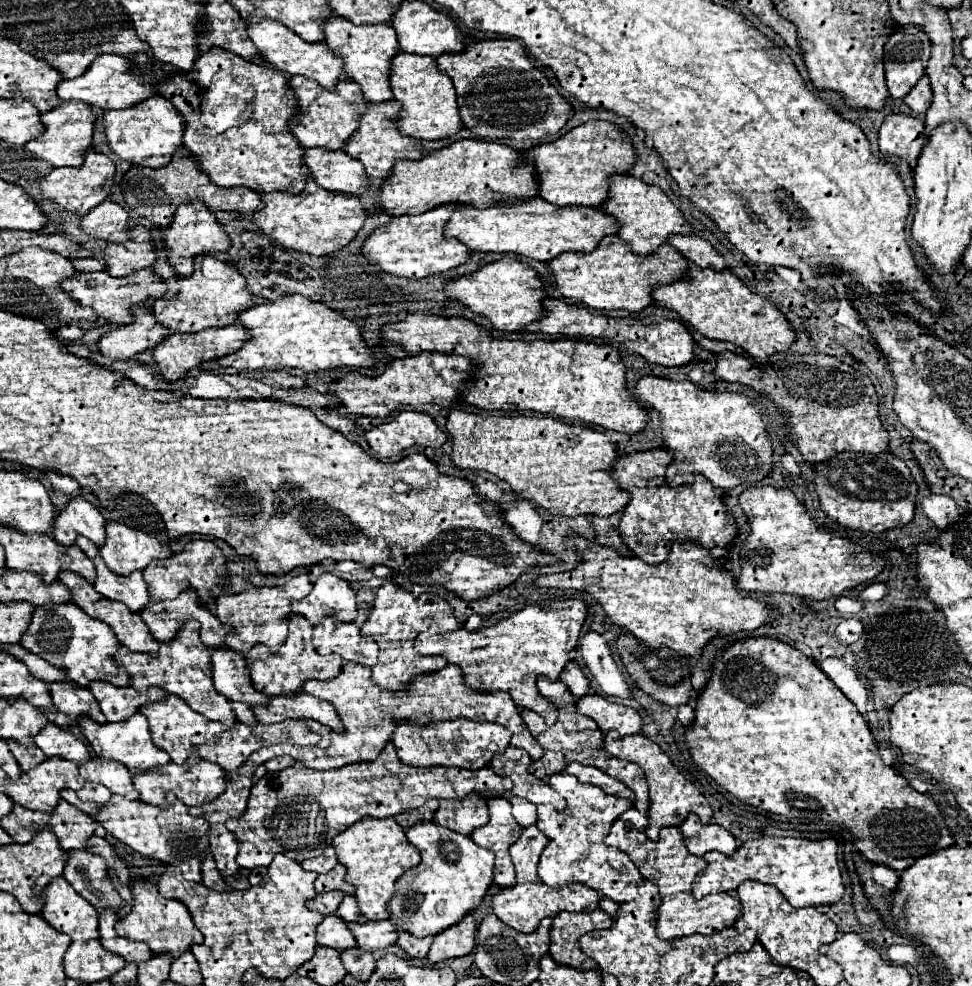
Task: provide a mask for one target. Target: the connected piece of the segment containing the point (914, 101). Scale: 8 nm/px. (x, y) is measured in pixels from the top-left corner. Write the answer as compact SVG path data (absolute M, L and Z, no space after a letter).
M924 75L920 79L920 83L916 83L916 87L904 97L904 103L918 115L924 115L932 103L932 89L930 89L930 81Z

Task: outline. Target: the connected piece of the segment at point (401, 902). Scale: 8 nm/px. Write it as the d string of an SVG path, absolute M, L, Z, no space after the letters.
M434 821L416 823L404 833L422 855L422 861L396 881L394 895L388 903L390 919L398 929L404 929L412 935L436 935L444 927L458 923L462 915L480 905L486 889L492 883L494 855L492 851L478 847L468 835L440 827Z

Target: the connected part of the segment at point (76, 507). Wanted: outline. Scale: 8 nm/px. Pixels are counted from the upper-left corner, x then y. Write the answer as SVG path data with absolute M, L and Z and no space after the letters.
M74 497L56 515L52 525L52 537L62 545L72 545L76 535L88 537L92 543L104 543L104 517L86 499Z

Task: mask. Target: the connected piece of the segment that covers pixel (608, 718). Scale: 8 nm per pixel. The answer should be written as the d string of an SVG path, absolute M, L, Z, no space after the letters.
M584 695L576 701L576 711L588 715L596 721L602 733L618 731L620 735L634 735L640 733L642 719L636 709L608 701L602 695Z

